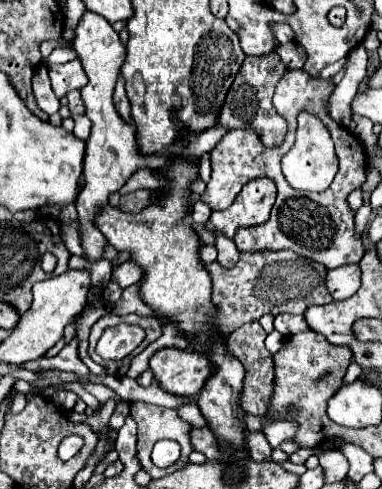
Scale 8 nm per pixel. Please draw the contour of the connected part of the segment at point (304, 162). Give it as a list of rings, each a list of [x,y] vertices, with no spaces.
[[[301,113],[297,121],[299,127],[295,135],[295,145],[287,151],[287,155],[281,161],[283,175],[287,177],[287,183],[299,191],[325,191],[337,173],[337,155],[333,149],[331,135],[327,127],[309,113]]]

